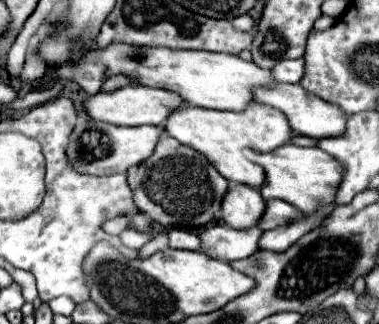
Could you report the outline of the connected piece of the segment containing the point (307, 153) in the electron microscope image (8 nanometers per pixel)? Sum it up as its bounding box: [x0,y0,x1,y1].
[244,145,344,213]

